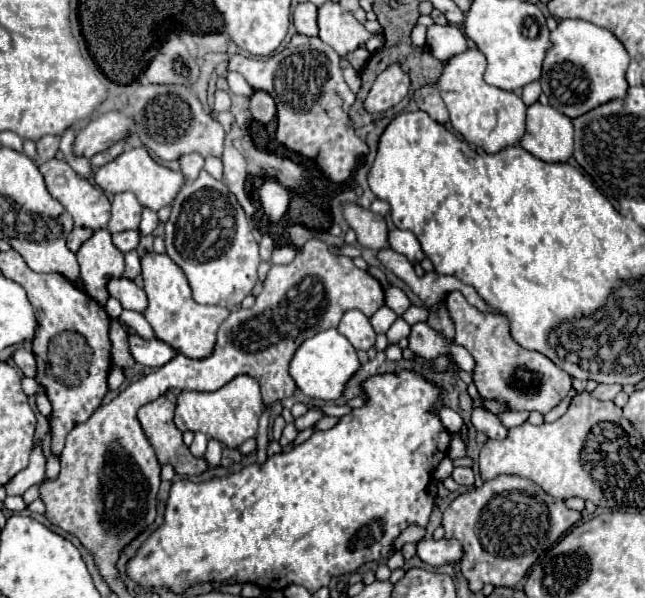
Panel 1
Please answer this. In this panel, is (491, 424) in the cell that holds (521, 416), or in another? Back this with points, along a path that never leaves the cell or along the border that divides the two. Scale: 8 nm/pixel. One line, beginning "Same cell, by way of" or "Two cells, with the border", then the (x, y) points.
Two cells, with the border (498, 414), (498, 416), (502, 419), (503, 425), (505, 425), (505, 427), (508, 427), (509, 429)

